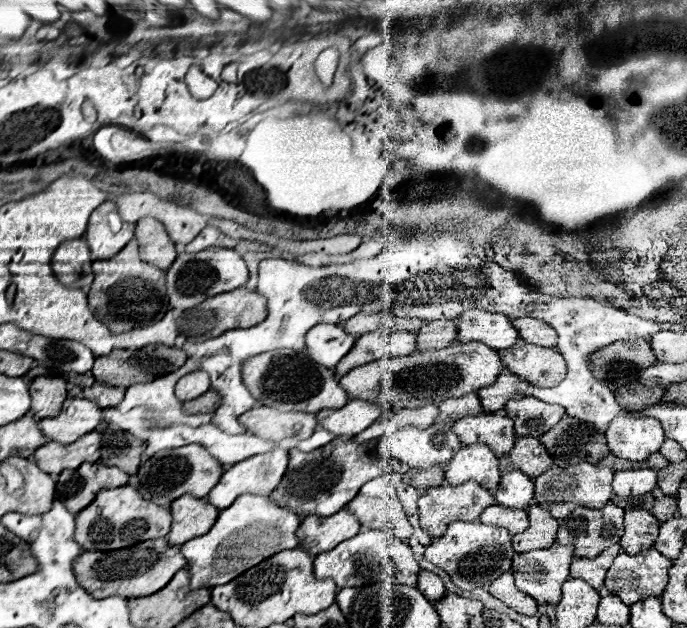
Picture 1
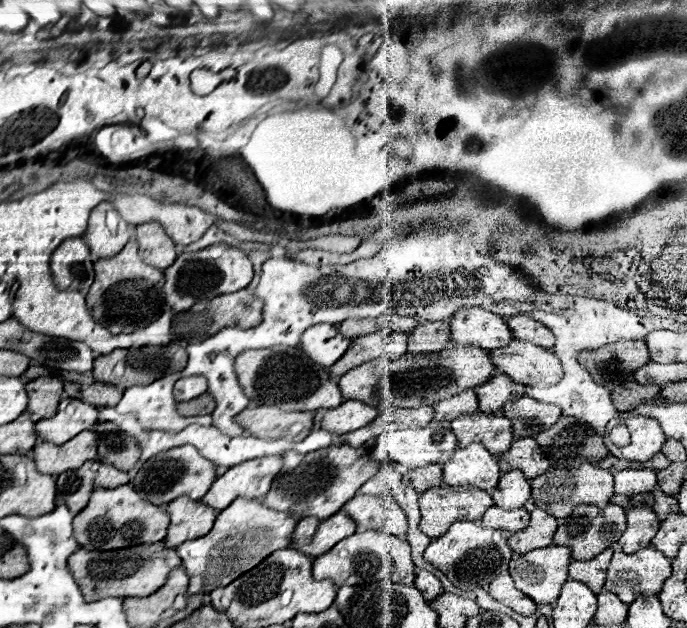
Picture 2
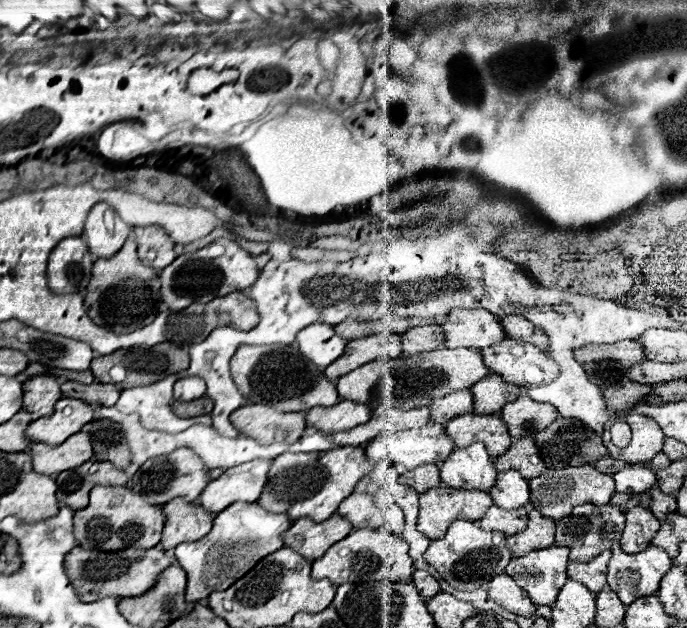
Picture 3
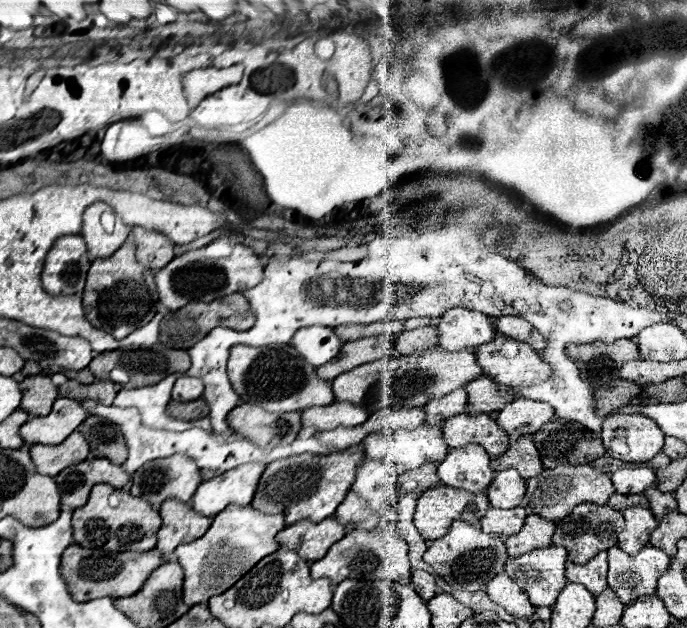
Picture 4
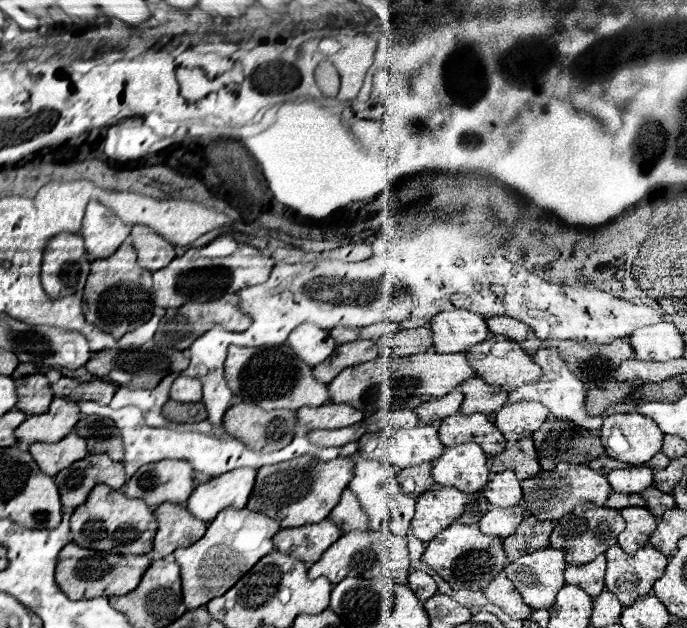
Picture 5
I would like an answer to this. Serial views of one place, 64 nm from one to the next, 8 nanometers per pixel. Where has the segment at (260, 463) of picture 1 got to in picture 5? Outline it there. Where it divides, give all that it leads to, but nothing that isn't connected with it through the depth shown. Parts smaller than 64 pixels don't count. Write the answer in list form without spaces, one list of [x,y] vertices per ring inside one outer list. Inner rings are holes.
[[[238,468],[194,488],[186,500],[186,508],[206,522],[228,506],[246,506],[256,480],[254,468]]]

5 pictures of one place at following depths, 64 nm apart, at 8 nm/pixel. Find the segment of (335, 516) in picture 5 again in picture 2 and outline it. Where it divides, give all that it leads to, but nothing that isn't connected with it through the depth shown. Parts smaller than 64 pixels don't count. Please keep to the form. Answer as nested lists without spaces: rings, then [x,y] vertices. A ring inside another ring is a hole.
[[[356,494],[344,504],[344,510],[358,524],[358,530],[370,530],[380,520],[380,500],[368,494]]]

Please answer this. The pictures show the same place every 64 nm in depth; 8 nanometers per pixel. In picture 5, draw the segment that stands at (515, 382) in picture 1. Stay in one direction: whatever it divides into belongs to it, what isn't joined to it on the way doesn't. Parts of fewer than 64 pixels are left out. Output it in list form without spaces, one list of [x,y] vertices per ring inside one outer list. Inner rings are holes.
[[[470,378],[460,384],[464,390],[462,414],[492,414],[498,412],[508,402],[508,390],[502,386],[490,386],[482,378]]]

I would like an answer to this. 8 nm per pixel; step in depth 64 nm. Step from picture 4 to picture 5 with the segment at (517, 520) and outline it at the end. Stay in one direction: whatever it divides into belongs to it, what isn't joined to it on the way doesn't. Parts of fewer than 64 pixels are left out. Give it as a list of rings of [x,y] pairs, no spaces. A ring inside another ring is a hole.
[[[512,506],[512,508],[490,508],[478,524],[484,534],[496,534],[500,538],[506,538],[508,534],[518,530],[522,520],[524,520],[524,508]]]

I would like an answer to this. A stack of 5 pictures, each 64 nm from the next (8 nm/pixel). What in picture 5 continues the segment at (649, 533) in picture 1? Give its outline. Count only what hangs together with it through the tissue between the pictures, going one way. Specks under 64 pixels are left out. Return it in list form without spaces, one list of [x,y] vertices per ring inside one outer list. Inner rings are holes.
[[[624,508],[622,518],[626,520],[626,530],[618,536],[618,546],[634,554],[640,546],[648,544],[652,530],[656,530],[656,516],[650,514],[646,508]]]

